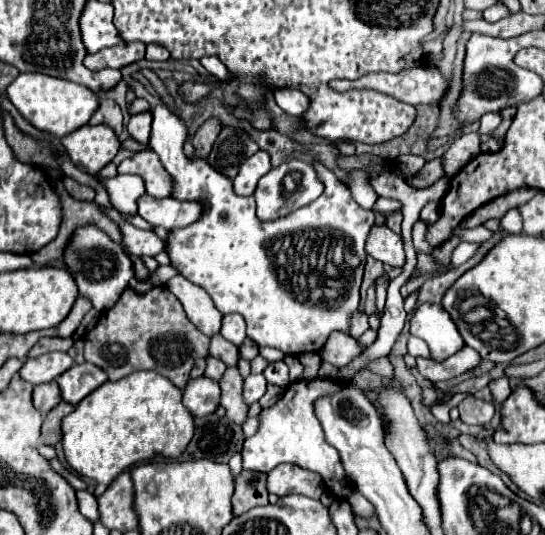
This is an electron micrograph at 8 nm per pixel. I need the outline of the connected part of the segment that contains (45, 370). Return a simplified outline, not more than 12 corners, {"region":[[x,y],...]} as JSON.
{"region":[[69,354],[25,358],[19,376],[31,384],[59,378],[71,366]]}

